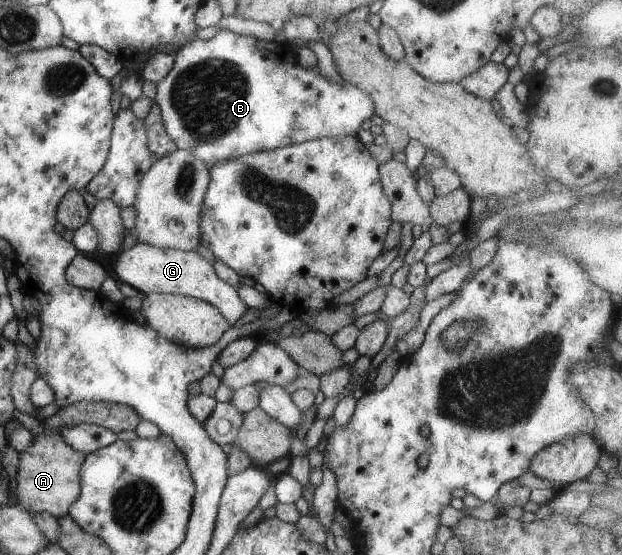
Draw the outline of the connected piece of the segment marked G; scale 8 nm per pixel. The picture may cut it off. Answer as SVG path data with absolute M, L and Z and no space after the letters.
M137 241L129 250L122 251L115 262L117 278L146 296L151 293L171 293L204 300L214 307L233 326L249 309L237 294L237 289L215 273L213 265L197 251L162 249Z

